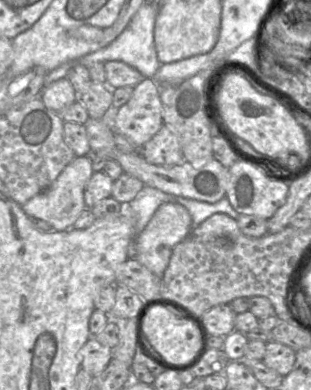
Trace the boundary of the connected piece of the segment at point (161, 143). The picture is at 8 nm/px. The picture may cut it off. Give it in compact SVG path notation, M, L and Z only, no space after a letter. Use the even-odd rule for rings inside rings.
M165 125L139 147L139 153L155 165L173 166L185 161L177 136Z

